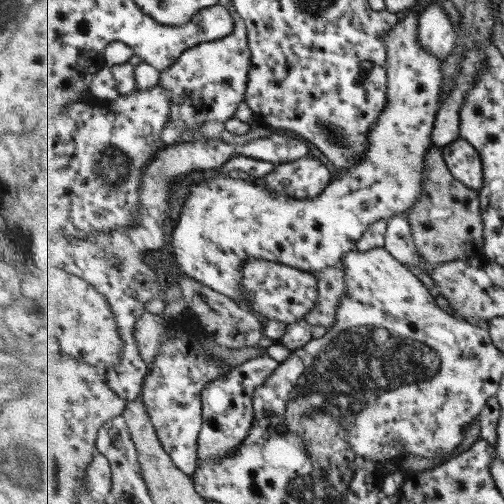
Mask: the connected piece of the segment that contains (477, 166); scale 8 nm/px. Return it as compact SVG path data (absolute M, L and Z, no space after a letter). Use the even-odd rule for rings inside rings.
M463 138L455 139L450 145L442 147L444 160L447 161L453 176L463 184L477 191L484 183L484 166L479 151Z

